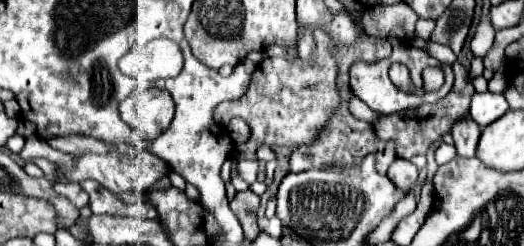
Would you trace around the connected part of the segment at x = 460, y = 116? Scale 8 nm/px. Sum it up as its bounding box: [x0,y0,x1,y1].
[373,62,475,160]

